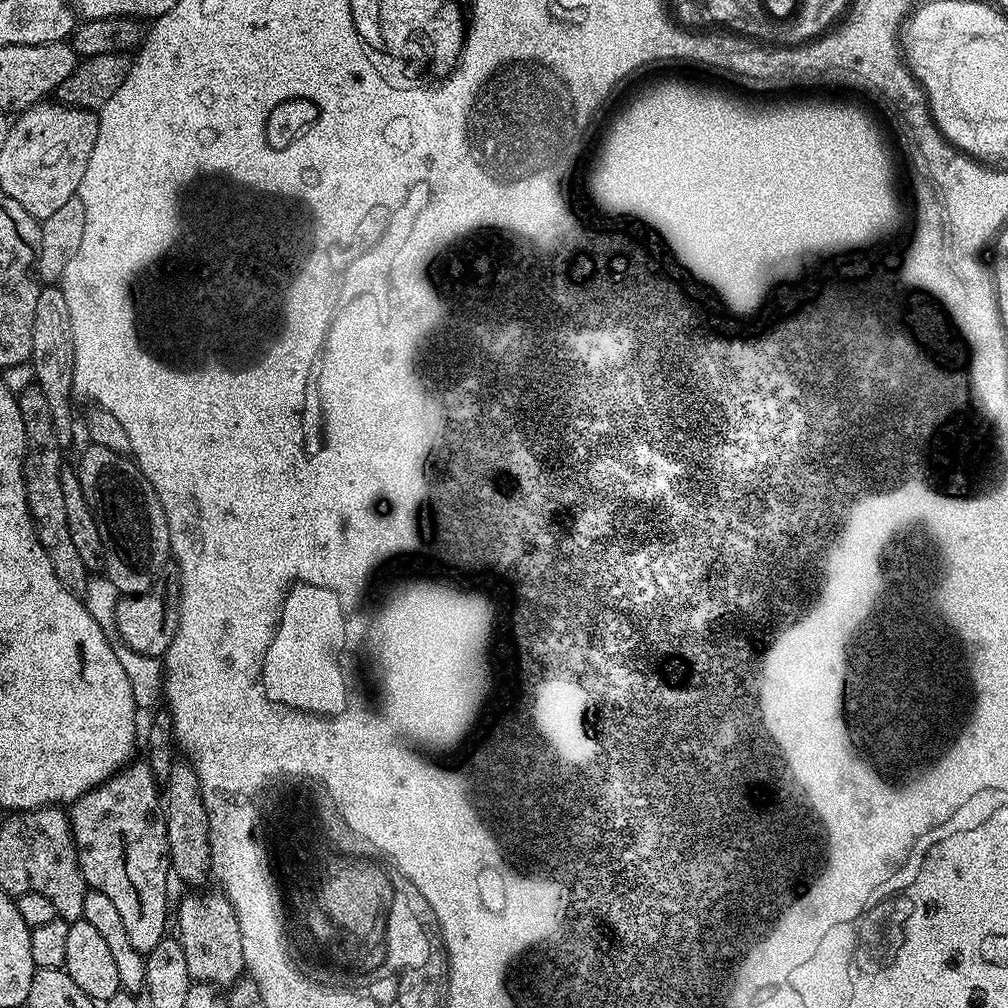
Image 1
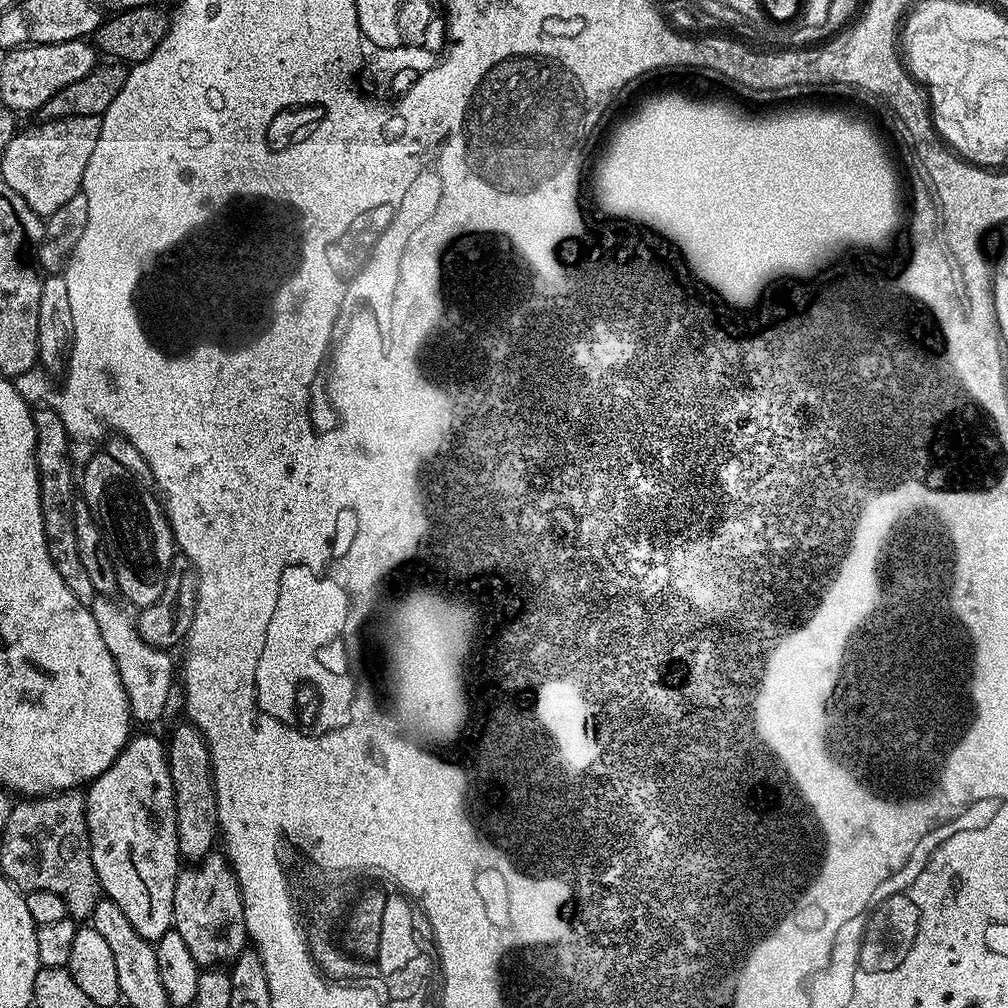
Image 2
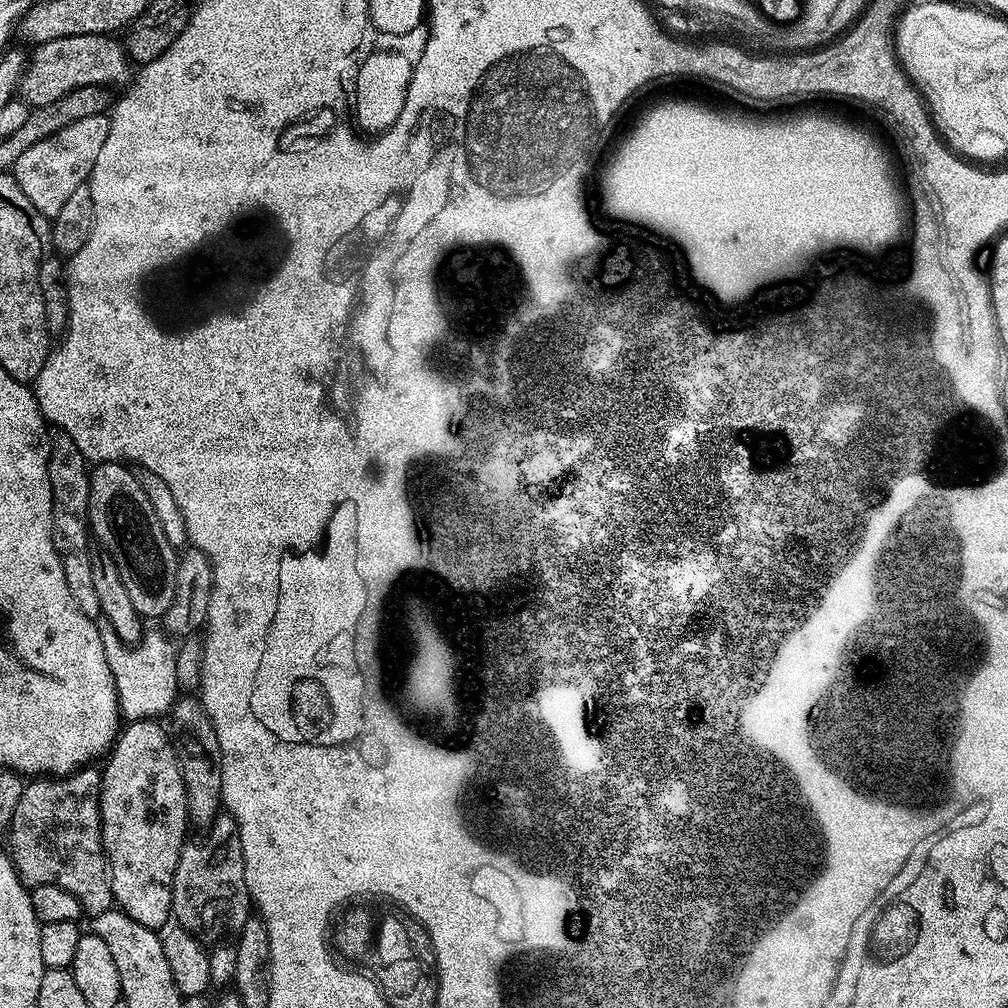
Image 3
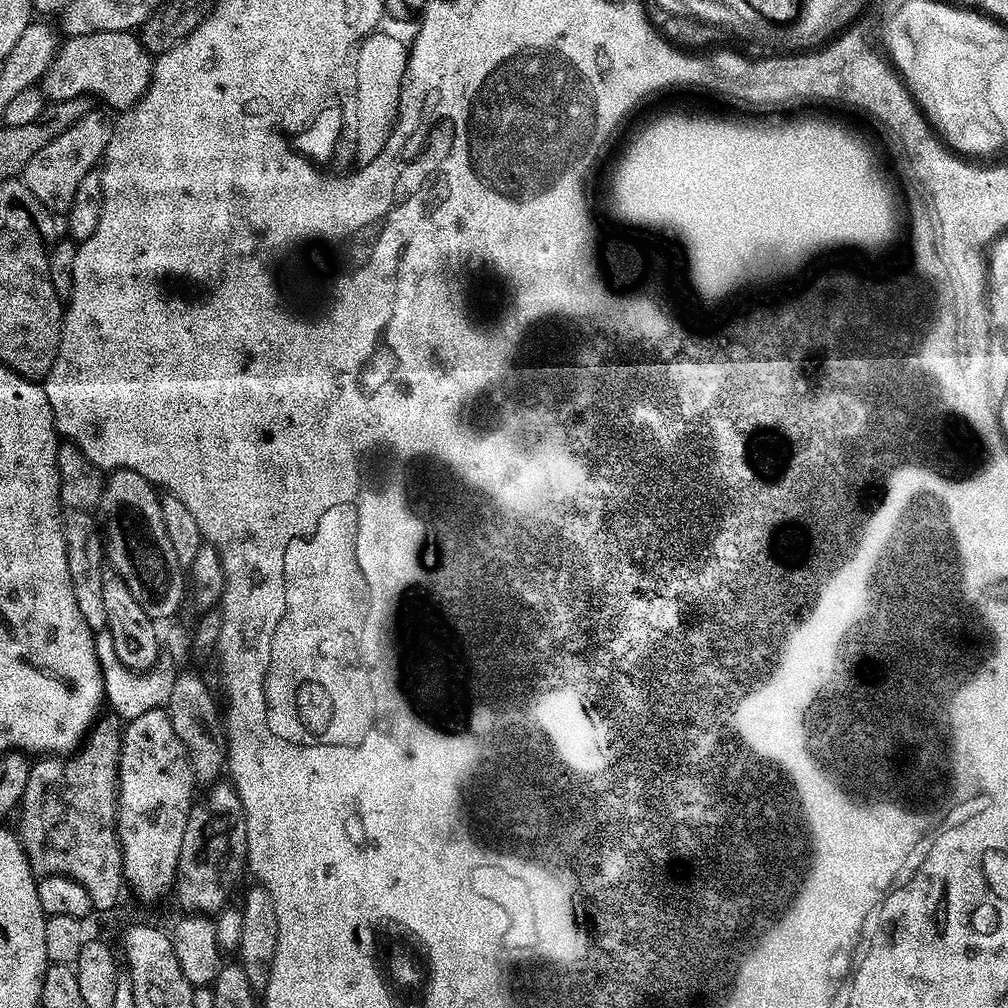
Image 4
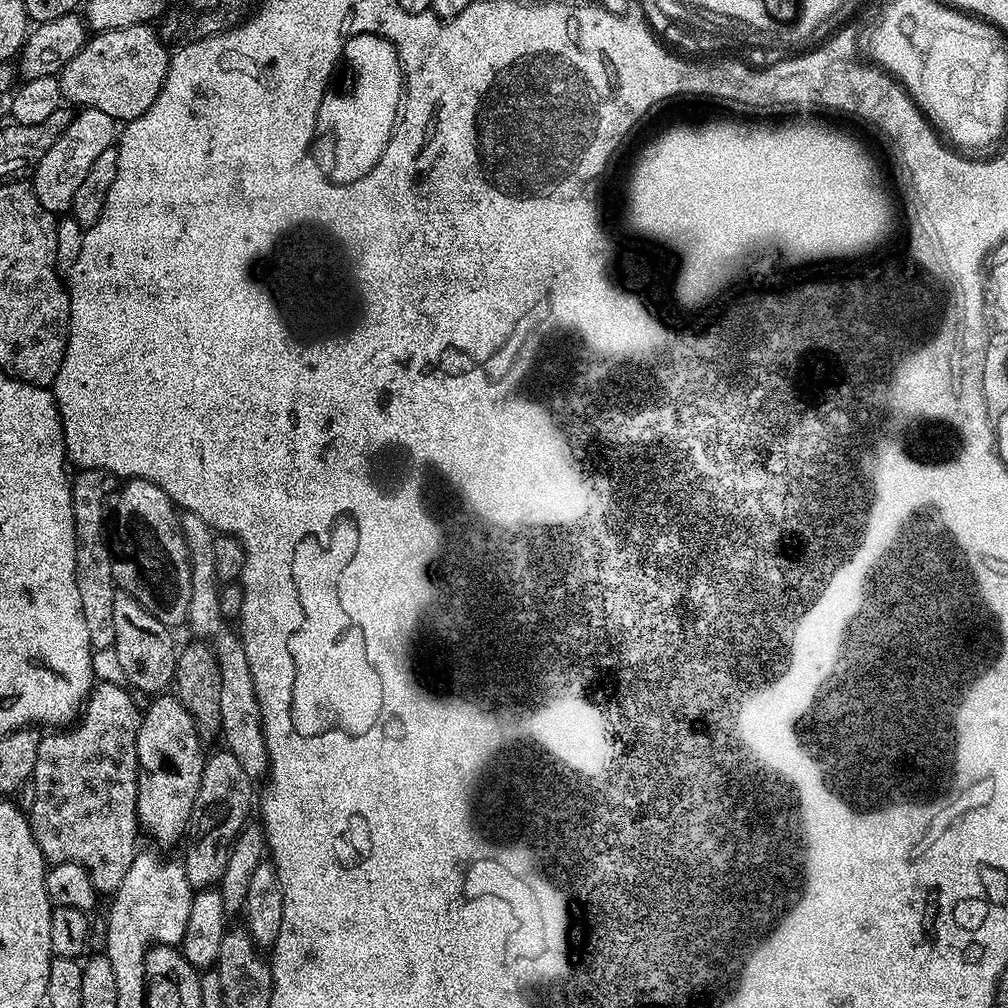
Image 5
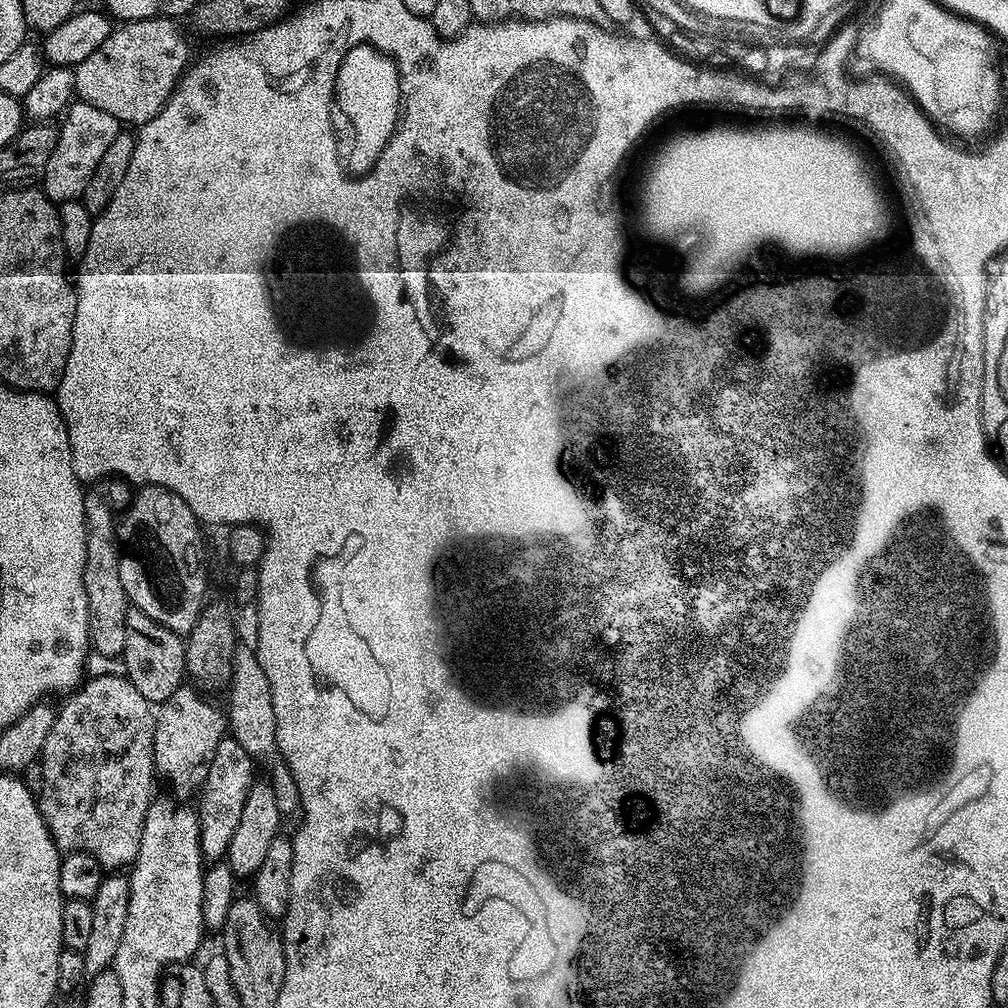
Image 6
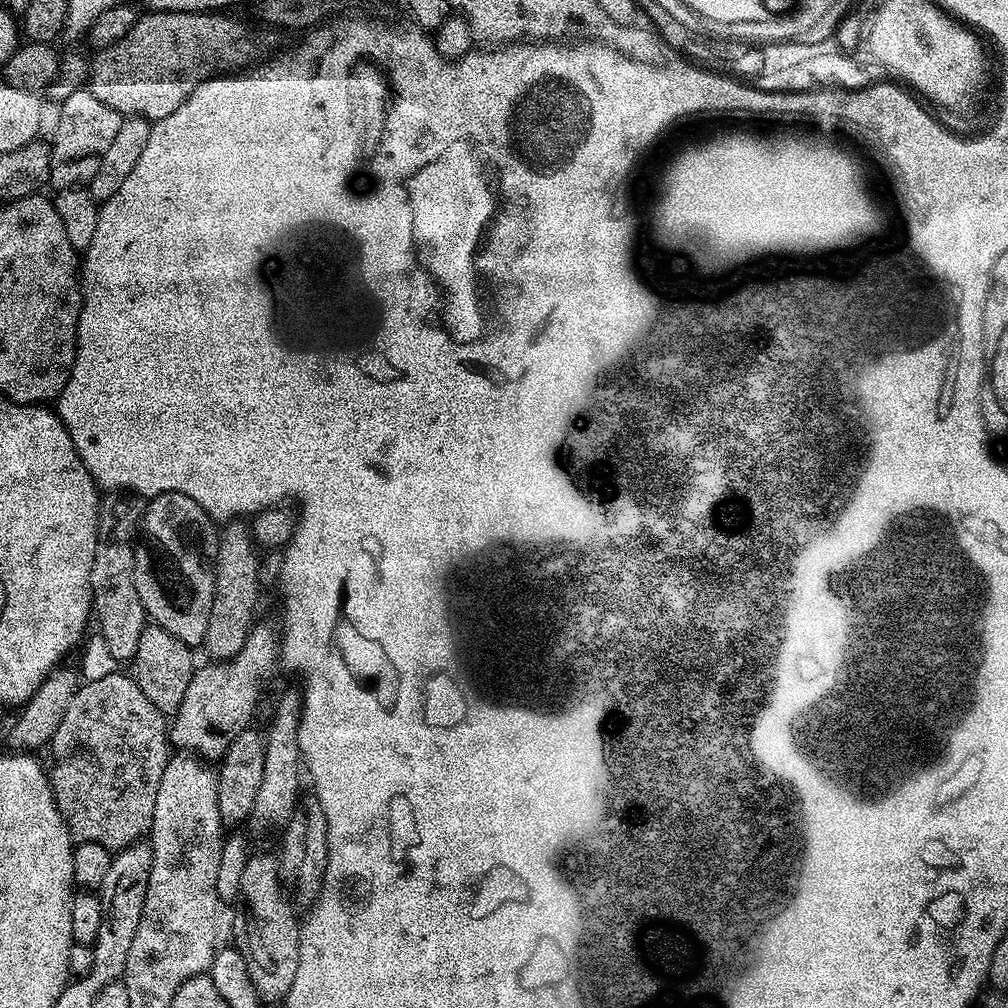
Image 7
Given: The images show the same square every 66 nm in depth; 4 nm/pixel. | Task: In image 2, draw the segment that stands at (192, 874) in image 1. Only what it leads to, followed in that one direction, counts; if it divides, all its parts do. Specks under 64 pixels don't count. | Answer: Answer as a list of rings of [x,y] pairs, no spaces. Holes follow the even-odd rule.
[[[180,722],[175,725],[172,732],[172,741],[166,744],[168,765],[170,766],[170,778],[174,782],[174,798],[176,799],[176,817],[178,818],[178,842],[180,854],[185,861],[195,862],[213,851],[218,840],[218,806],[216,805],[216,787],[212,777],[212,755],[208,752],[208,743],[204,736],[190,722]]]

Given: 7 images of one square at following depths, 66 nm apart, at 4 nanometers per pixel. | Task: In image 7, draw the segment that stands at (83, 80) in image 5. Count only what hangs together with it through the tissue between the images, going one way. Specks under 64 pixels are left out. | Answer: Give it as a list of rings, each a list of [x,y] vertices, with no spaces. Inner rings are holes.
[[[154,12],[141,15],[134,26],[118,42],[99,49],[90,60],[90,71],[86,81],[89,92],[106,102],[110,110],[120,113],[121,117],[141,116],[143,120],[155,122],[174,114],[190,94],[202,82],[211,80],[217,74],[236,74],[251,69],[273,55],[277,33],[255,23],[247,24],[236,14],[219,12]]]

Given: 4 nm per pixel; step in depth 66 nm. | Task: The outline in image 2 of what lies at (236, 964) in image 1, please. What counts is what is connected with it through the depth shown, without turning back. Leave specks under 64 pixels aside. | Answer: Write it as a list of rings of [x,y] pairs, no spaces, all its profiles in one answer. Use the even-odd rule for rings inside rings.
[[[213,850],[202,859],[181,867],[174,886],[172,923],[201,969],[231,965],[249,947],[240,883],[223,851]]]

